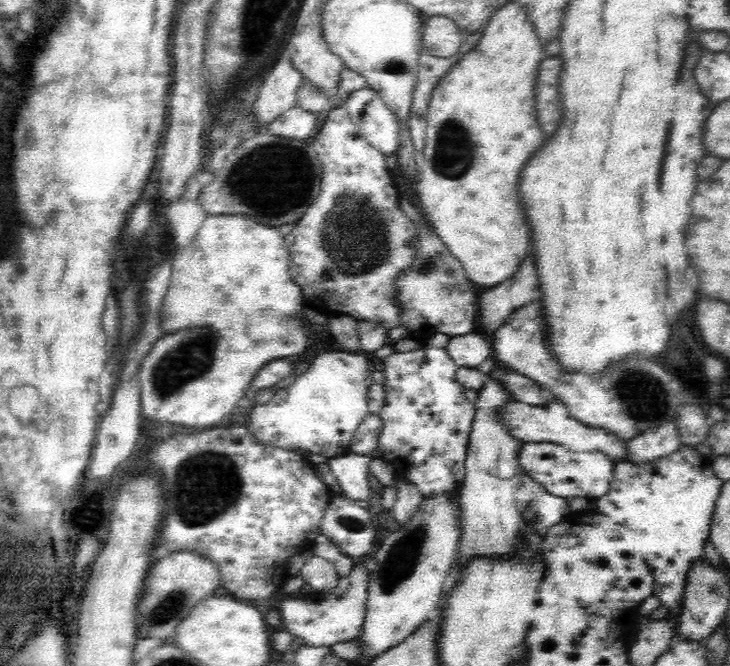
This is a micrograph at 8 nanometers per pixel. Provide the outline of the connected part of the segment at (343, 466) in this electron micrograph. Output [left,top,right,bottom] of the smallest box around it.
[328,454,376,500]

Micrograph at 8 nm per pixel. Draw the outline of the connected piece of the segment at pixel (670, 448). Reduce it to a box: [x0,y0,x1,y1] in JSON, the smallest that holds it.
[628,422,682,464]

